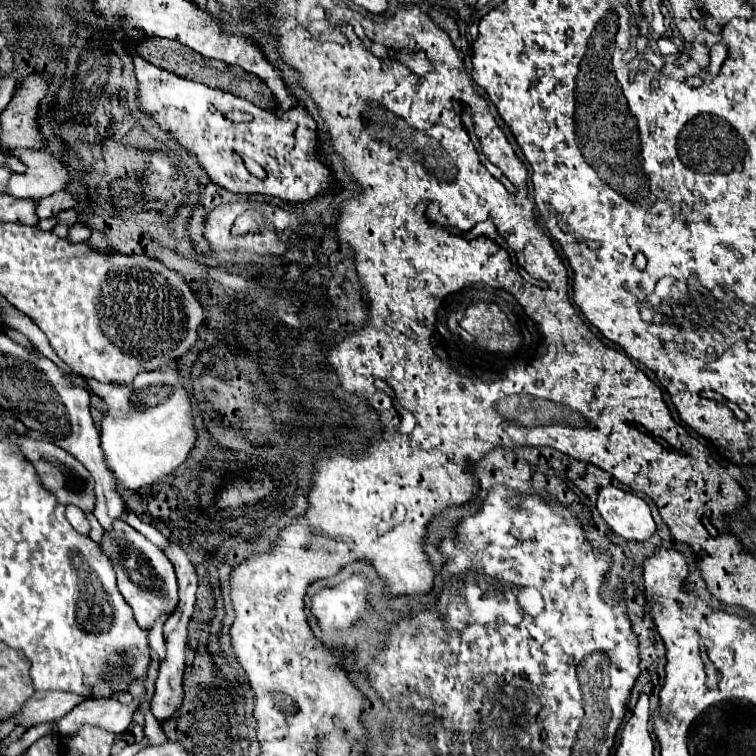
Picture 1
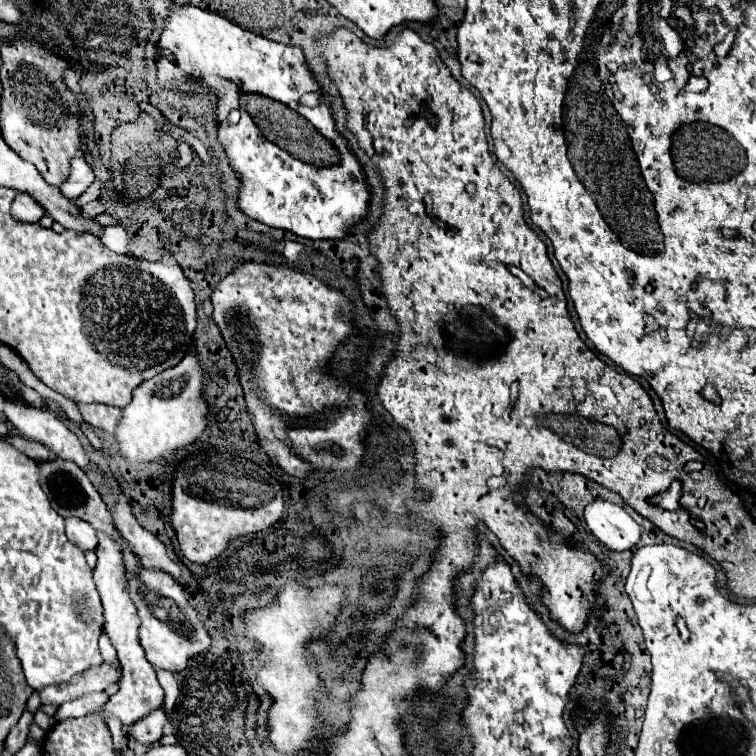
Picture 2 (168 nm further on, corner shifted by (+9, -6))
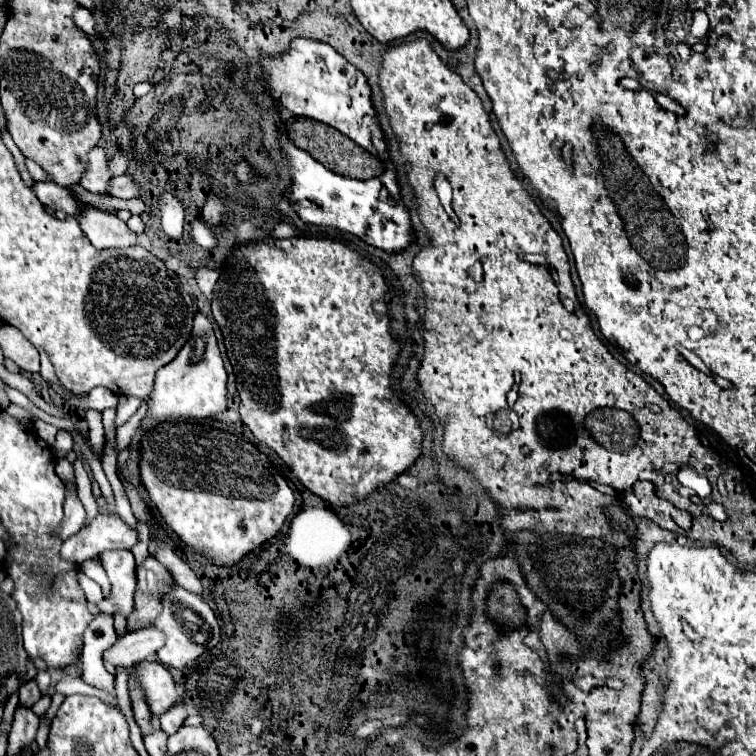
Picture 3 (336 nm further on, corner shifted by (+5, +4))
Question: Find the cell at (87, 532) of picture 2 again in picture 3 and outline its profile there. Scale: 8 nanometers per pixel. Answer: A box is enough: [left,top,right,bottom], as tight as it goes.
[61,514,137,564]

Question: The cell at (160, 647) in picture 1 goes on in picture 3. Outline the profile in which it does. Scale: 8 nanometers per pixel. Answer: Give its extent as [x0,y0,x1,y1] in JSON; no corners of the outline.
[159,704,187,736]

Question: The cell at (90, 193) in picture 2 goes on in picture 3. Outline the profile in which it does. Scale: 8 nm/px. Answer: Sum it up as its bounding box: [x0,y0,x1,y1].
[109,152,127,176]

